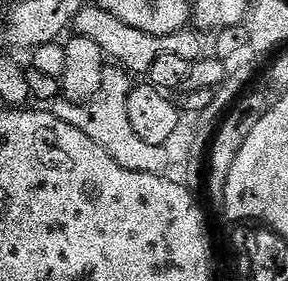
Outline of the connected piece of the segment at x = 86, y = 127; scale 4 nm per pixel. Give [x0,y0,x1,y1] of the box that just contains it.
[50,65,165,175]

